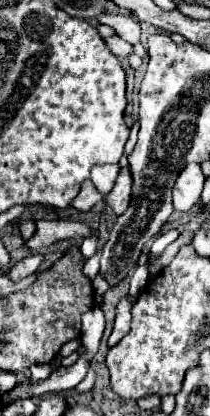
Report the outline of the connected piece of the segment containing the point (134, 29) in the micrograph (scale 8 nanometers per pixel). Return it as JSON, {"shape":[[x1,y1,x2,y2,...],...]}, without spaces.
{"shape":[[101,16,99,22,107,24,107,26,113,26,119,32,119,36,123,40,127,40,129,44,137,44,139,42,141,24,137,20,133,20,131,16]]}

